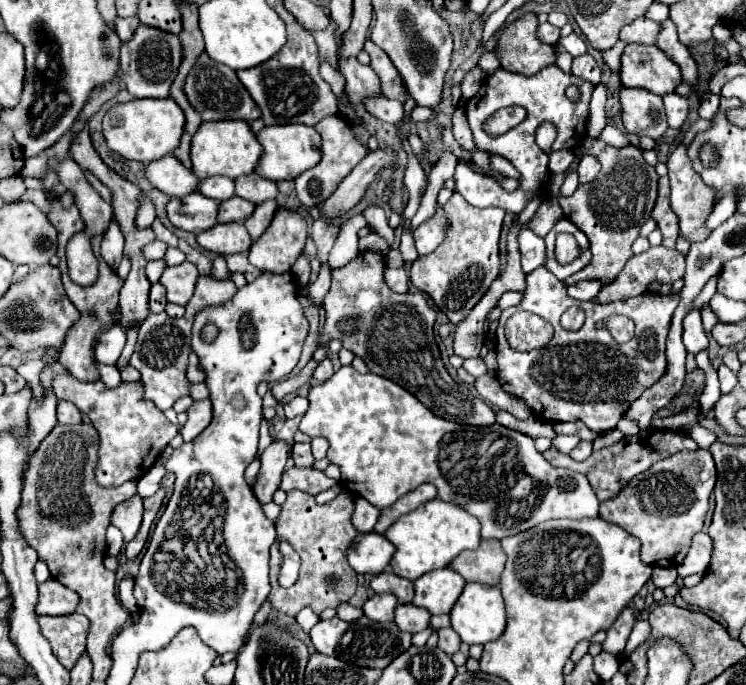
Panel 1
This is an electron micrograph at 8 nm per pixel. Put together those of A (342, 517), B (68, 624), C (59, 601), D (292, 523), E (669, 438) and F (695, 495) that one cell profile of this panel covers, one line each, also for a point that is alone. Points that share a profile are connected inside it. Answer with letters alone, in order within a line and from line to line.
A D
B
C
E
F

